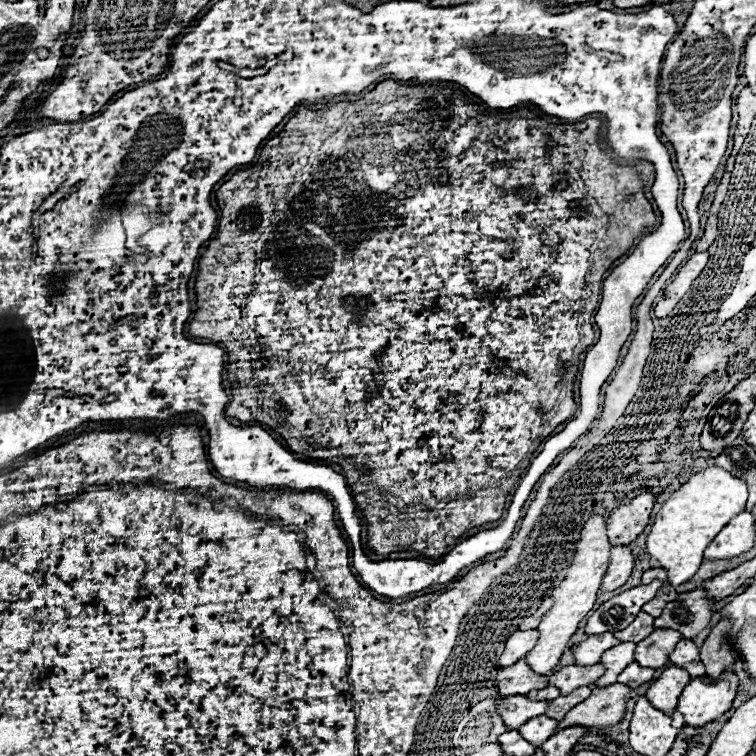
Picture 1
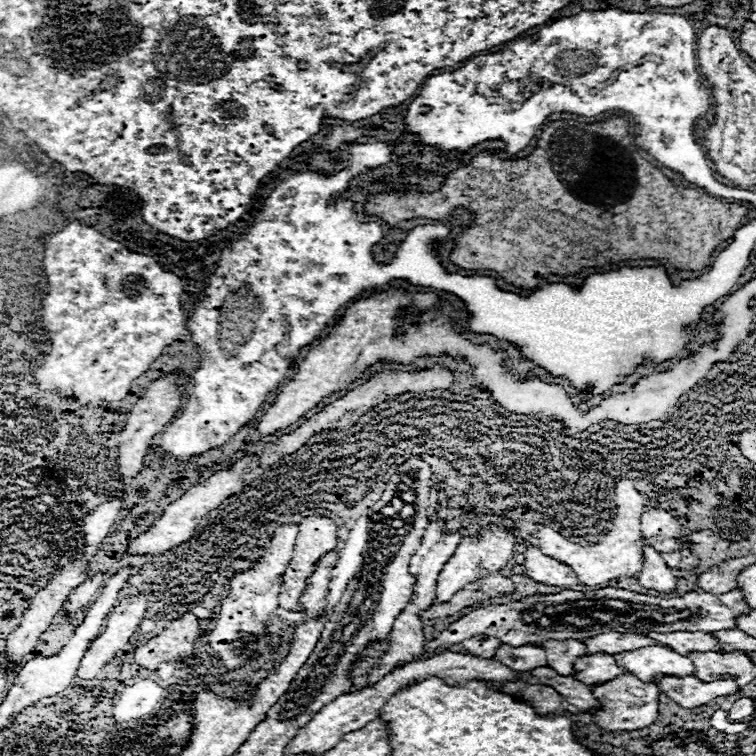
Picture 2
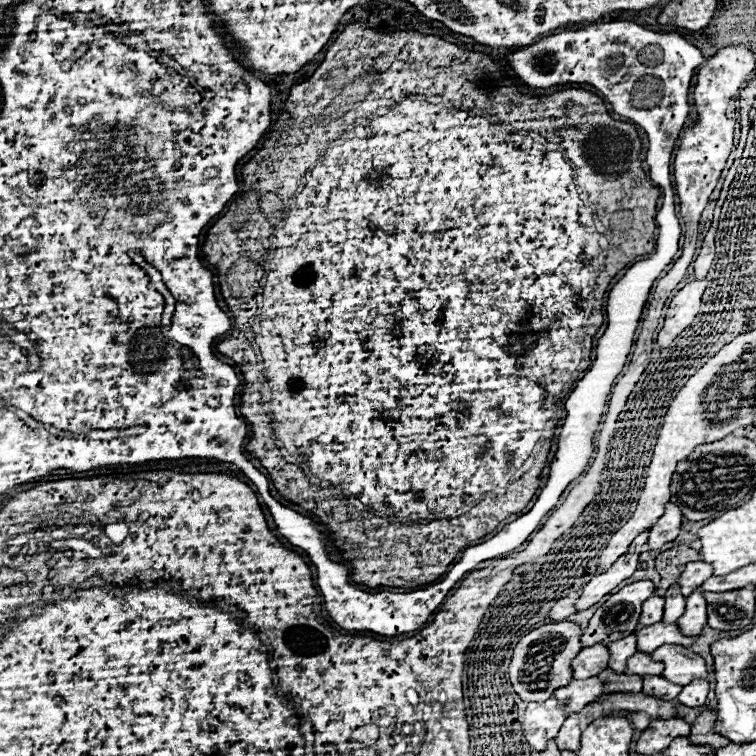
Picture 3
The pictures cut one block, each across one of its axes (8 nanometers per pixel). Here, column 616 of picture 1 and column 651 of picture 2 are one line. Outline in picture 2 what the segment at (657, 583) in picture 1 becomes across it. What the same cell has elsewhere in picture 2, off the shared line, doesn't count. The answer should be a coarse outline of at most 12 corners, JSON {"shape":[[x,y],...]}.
{"shape":[[616,586],[532,594],[450,624],[436,646],[600,632],[718,632],[740,590],[656,598]]}

